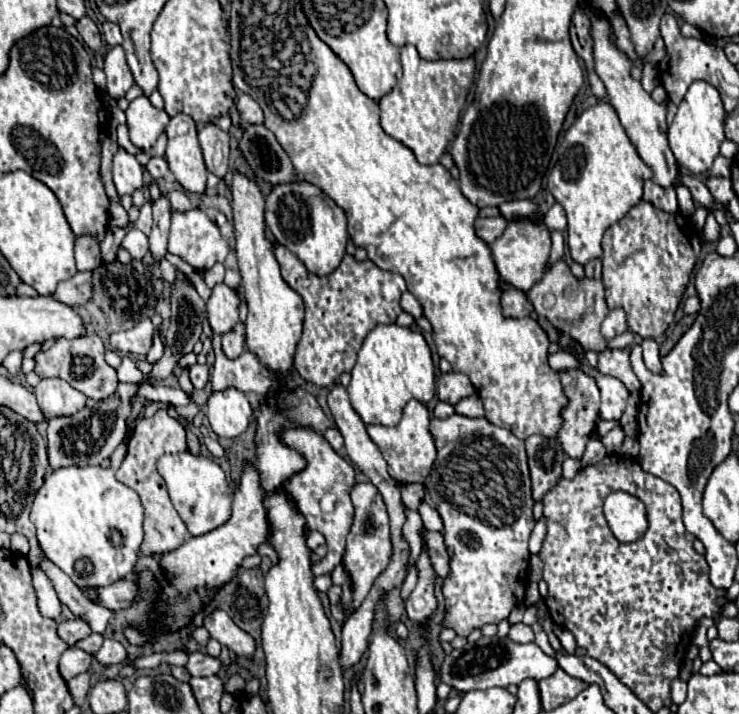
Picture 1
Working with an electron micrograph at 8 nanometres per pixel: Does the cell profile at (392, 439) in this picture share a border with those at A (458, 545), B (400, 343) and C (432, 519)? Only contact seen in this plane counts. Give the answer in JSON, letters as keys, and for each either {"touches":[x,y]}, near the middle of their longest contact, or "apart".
{"A":{"touches":[435,448]},"B":{"touches":[401,414]},"C":"apart"}

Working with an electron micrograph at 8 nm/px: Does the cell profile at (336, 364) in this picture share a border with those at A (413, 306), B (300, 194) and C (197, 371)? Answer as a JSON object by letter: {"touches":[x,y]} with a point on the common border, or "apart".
{"A":{"touches":[400,300]},"B":{"touches":[304,264]},"C":"apart"}

